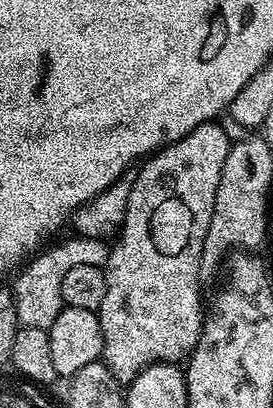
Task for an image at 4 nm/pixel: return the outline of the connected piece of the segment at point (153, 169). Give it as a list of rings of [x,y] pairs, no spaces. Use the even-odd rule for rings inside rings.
[[[212,122],[197,126],[185,138],[160,148],[158,152],[142,161],[143,169],[131,180],[131,193],[129,194],[129,206],[125,210],[125,222],[117,239],[110,245],[107,254],[105,271],[107,273],[107,285],[105,286],[105,302],[99,307],[99,321],[101,322],[101,334],[103,335],[103,363],[109,366],[109,370],[115,375],[120,385],[126,386],[134,380],[137,373],[145,370],[151,364],[173,364],[183,362],[190,357],[192,350],[197,346],[201,338],[205,308],[199,305],[199,267],[201,266],[201,250],[205,242],[205,234],[209,230],[209,218],[213,218],[213,202],[217,198],[217,186],[221,182],[221,170],[225,158],[229,154],[233,143],[232,137],[227,137],[227,132],[222,128],[222,123]]]

